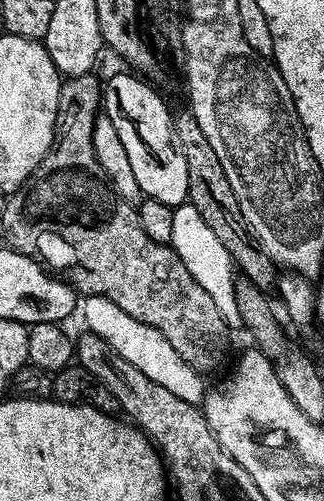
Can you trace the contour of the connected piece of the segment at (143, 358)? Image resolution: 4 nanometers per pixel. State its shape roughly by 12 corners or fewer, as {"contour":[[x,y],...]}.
{"contour":[[105,297],[81,303],[86,330],[129,365],[202,404],[204,376],[165,337],[113,314]]}

